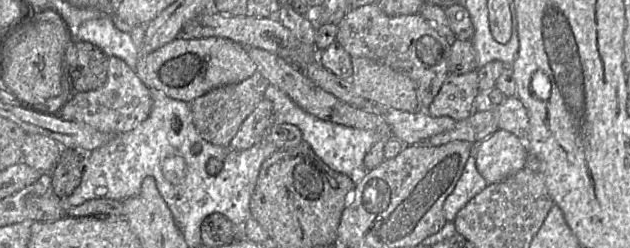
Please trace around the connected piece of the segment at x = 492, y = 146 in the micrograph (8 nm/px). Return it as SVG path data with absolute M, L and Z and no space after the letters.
M497 130L474 147L476 168L488 185L500 182L524 169L526 144L515 134Z

